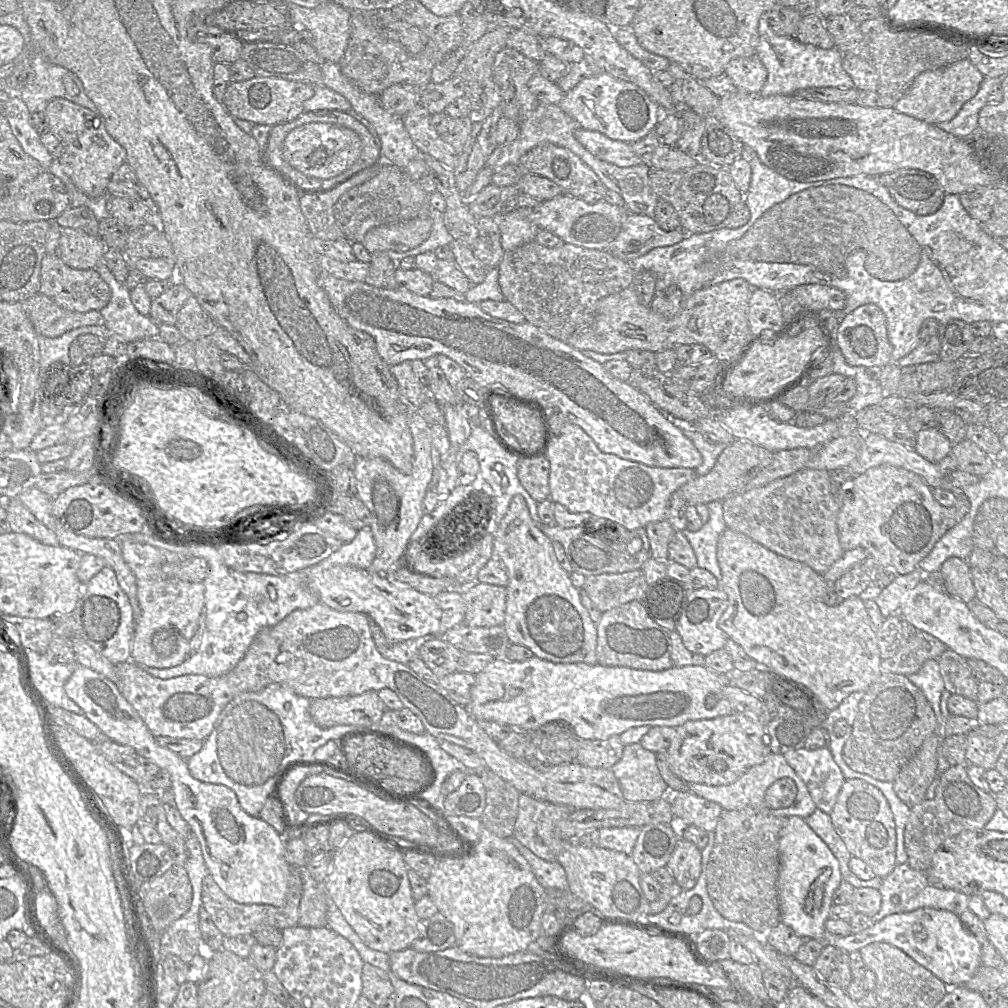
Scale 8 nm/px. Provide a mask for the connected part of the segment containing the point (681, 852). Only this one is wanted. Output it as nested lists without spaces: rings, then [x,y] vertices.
[[[680,837],[666,867],[683,890],[691,889],[702,872],[701,850]]]

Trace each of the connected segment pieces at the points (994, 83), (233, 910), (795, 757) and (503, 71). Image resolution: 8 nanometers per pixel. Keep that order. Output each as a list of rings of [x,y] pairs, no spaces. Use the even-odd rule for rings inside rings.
[[[984,78],[976,95],[965,102],[950,121],[935,125],[960,139],[967,139],[970,135],[978,132],[979,112],[987,104],[990,94],[1001,88],[1003,78]]]
[[[291,867],[288,878],[288,891],[284,905],[275,907],[266,904],[240,904],[230,899],[208,874],[202,882],[202,903],[216,927],[224,936],[234,937],[241,934],[253,934],[260,925],[273,926],[279,930],[298,925],[299,904],[303,893],[303,881],[298,869]]]
[[[801,748],[783,756],[807,786],[816,807],[830,814],[846,779],[829,748]]]
[[[505,47],[494,59],[492,78],[500,89],[512,90],[521,114],[527,117],[539,103],[528,88],[528,81],[538,73],[538,62],[535,62],[513,48]]]

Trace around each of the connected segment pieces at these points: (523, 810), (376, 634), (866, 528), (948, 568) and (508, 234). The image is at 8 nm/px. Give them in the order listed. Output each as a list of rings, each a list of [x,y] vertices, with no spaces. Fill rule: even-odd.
[[[520,794],[512,837],[539,858],[549,862],[556,861],[557,856],[573,841],[557,838],[554,828],[571,811],[573,810],[568,807]]]
[[[367,617],[375,646],[384,658],[398,663],[408,664],[413,657],[418,656],[420,641],[423,640],[389,641],[375,621],[371,617]]]
[[[882,465],[870,468],[852,480],[852,497],[841,501],[837,519],[840,545],[844,551],[863,548],[881,568],[890,569],[897,575],[910,574],[918,569],[919,562],[950,529],[968,514],[970,502],[959,496],[954,507],[945,508],[933,497],[932,488],[918,475],[902,468]]]
[[[949,558],[942,564],[937,575],[949,595],[966,604],[975,601],[976,591],[972,581],[971,567],[966,560]]]
[[[517,211],[498,216],[501,245],[504,251],[510,251],[526,243],[533,242],[541,230],[534,223],[522,218]]]

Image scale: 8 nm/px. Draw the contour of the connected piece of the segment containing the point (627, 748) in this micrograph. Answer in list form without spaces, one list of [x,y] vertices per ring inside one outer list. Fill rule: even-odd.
[[[639,743],[624,745],[620,760],[610,769],[619,782],[625,802],[650,802],[670,796],[657,765],[657,754],[644,749]]]

